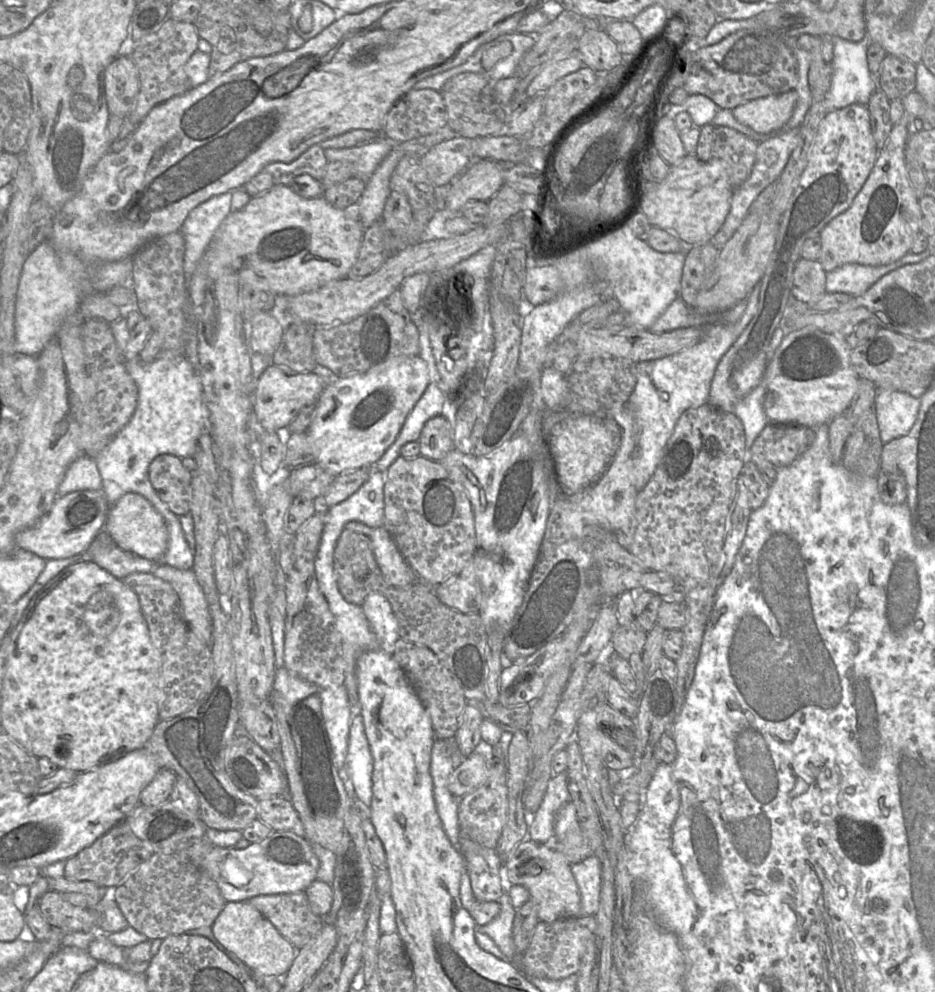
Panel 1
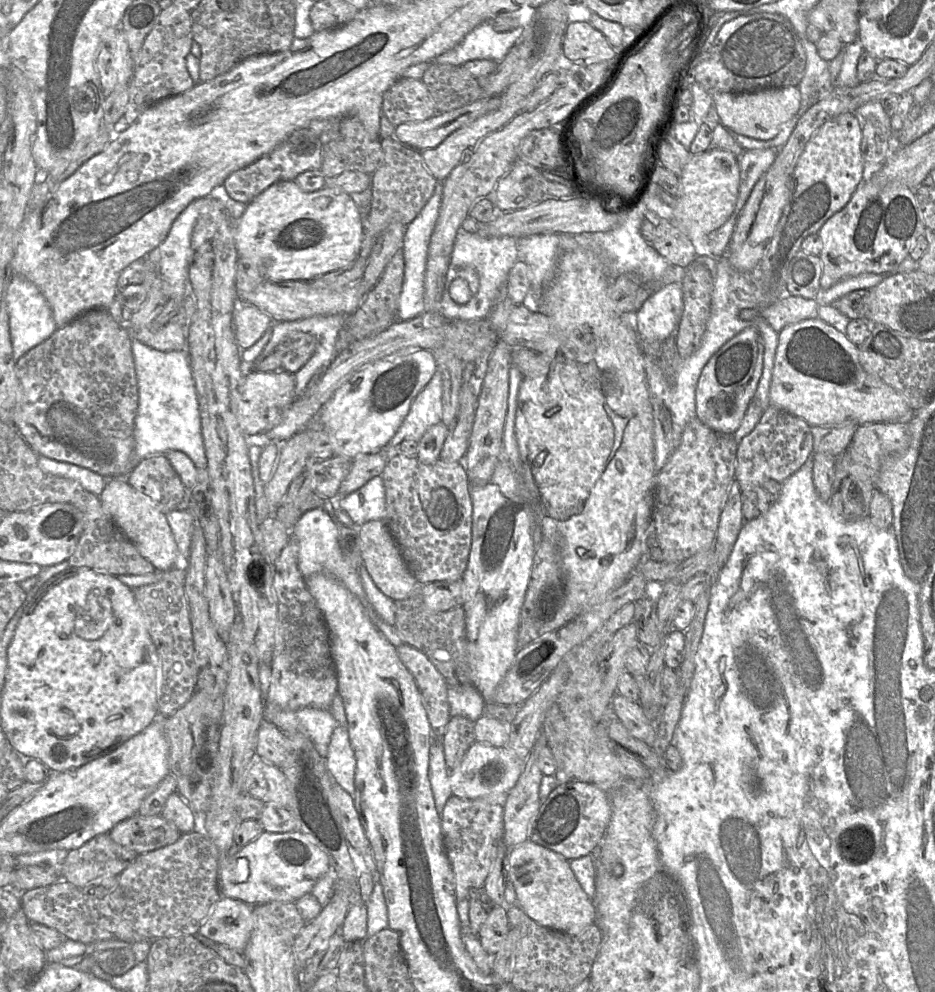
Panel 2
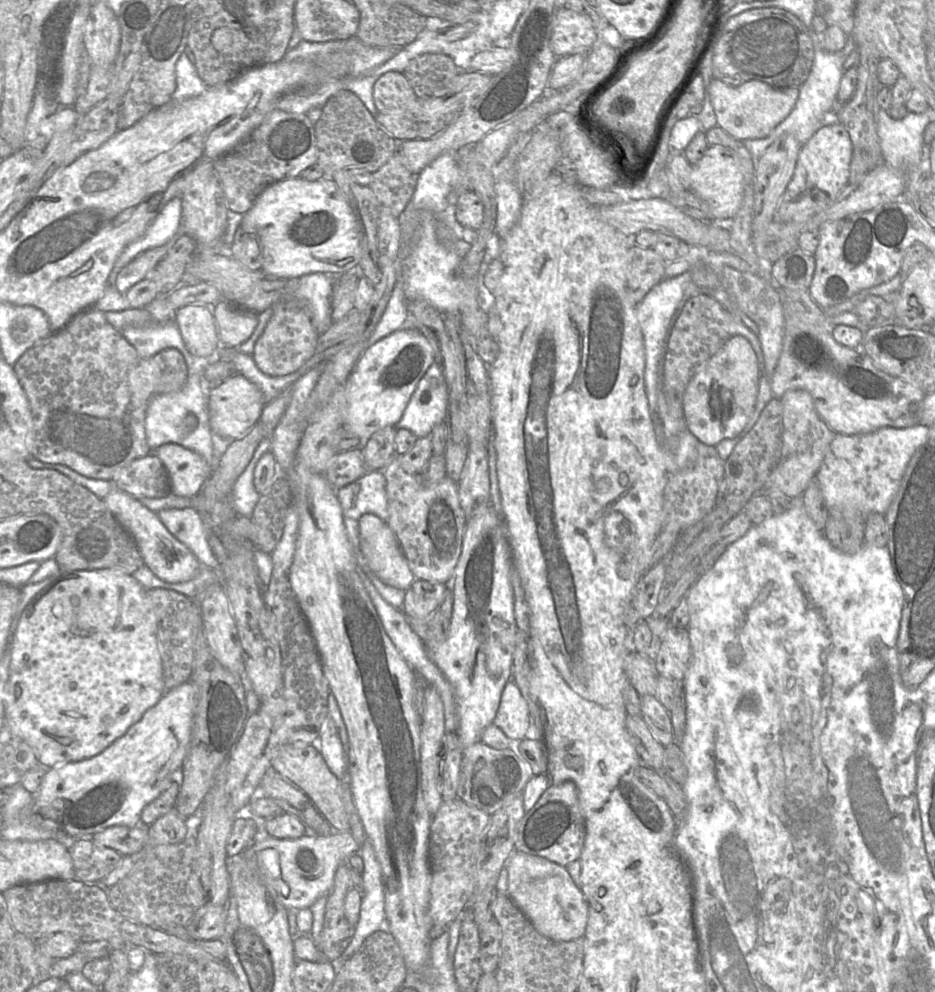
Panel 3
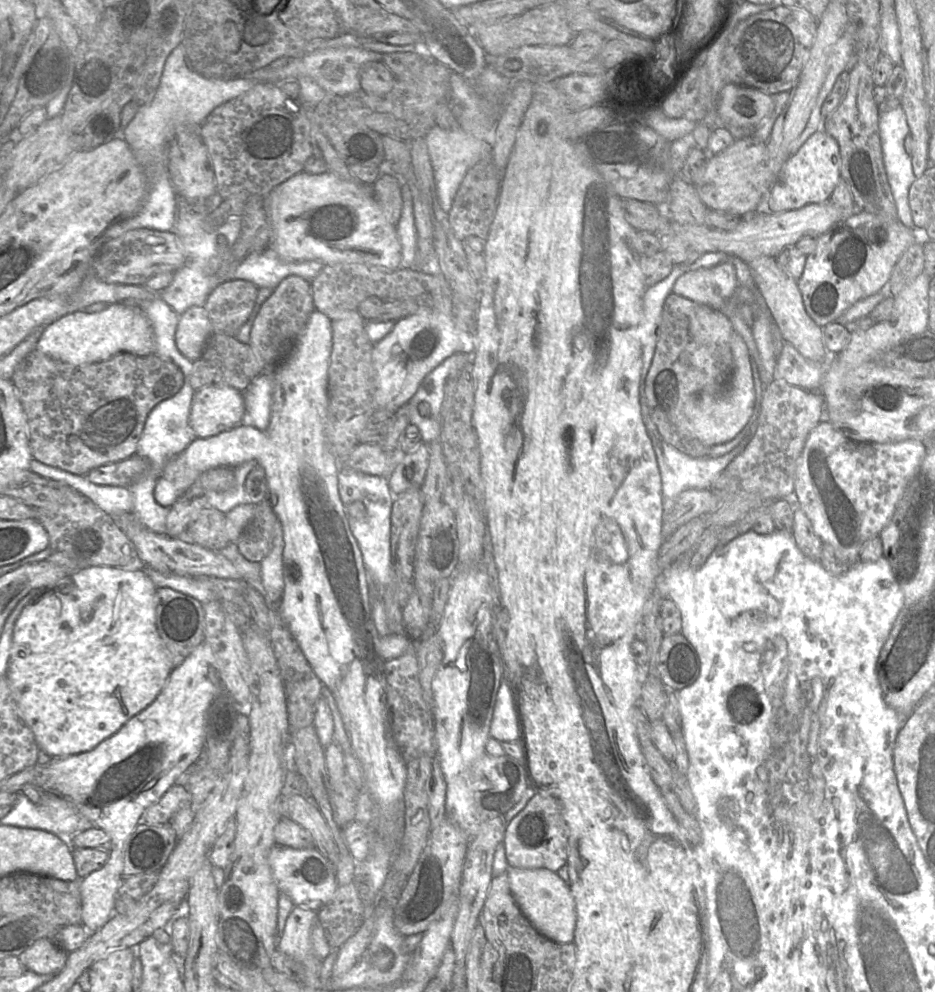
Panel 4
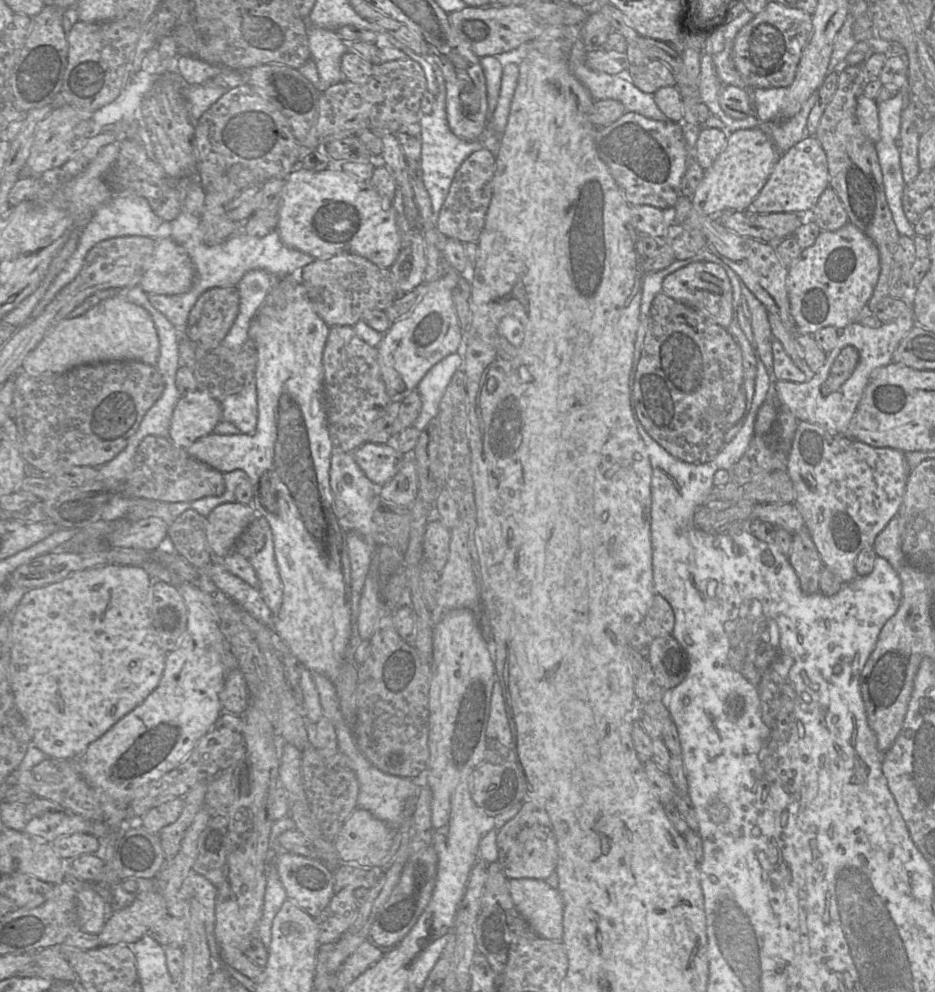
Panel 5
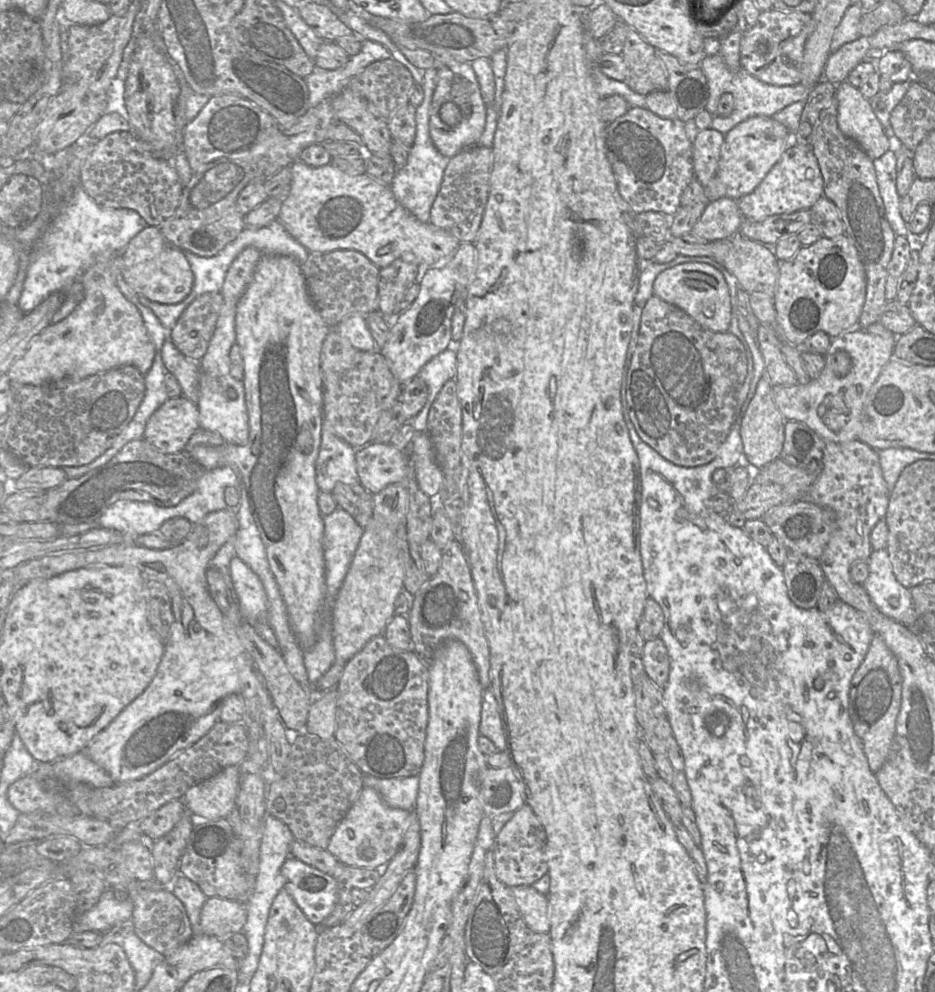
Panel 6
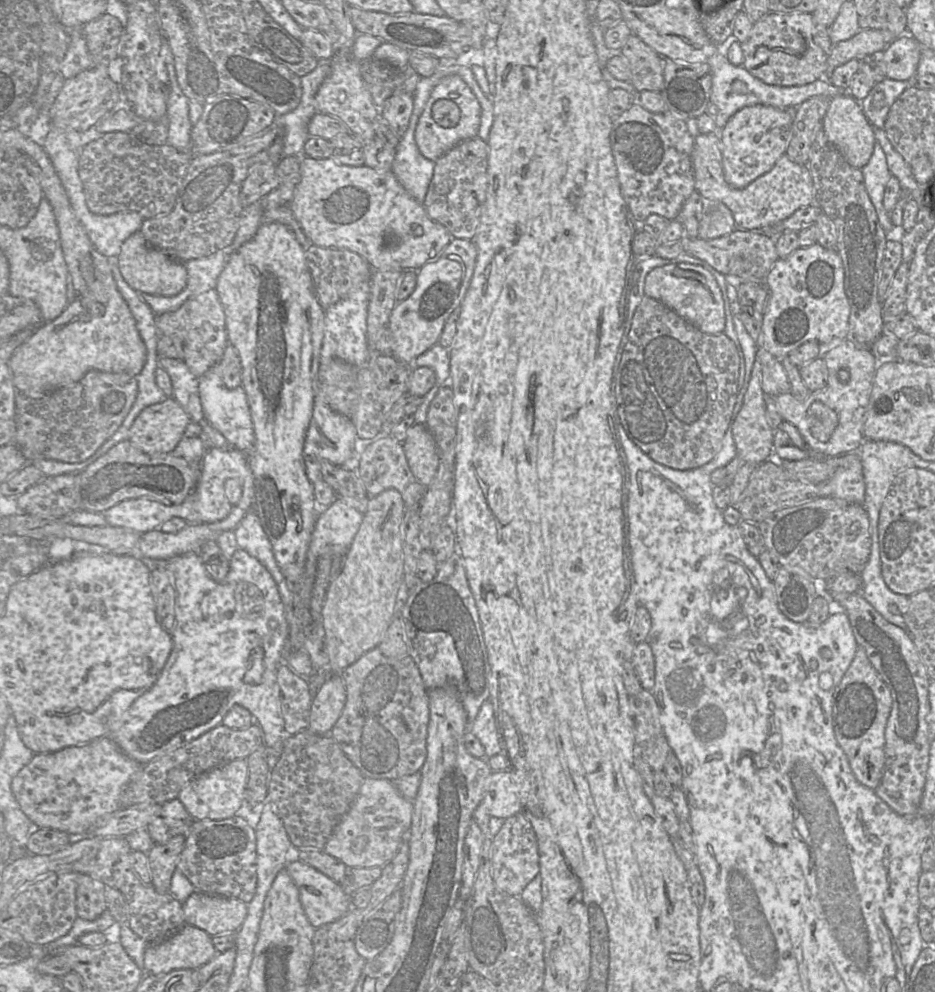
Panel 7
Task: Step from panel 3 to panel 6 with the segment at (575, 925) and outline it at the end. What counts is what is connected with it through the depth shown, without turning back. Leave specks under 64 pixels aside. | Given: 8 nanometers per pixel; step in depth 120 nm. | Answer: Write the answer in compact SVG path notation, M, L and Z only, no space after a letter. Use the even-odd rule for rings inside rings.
M532 886L512 888L519 910L527 926L534 932L549 934L548 898Z

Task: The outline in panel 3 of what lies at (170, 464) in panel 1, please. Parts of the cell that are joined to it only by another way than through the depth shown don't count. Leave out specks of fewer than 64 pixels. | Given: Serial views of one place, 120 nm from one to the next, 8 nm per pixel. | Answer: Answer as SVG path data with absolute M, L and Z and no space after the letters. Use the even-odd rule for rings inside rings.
M154 452L118 470L111 482L137 499L161 498L170 493L167 470Z

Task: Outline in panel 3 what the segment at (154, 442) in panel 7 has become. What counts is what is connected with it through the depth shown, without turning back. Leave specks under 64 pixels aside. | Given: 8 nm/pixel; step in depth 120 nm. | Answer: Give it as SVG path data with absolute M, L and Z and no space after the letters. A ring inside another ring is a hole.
M234 374L222 382L214 384L208 390L209 424L213 435L218 440L243 438L258 424L265 405L260 390L243 375Z

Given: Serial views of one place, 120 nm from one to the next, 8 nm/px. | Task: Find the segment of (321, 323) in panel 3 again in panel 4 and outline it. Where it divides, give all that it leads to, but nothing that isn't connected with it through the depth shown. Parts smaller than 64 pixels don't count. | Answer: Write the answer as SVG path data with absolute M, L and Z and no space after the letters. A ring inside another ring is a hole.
M270 249L250 253L238 266L232 279L246 280L258 288L274 289L284 278L298 276L305 280L314 279L324 264L316 260L289 262L280 259Z

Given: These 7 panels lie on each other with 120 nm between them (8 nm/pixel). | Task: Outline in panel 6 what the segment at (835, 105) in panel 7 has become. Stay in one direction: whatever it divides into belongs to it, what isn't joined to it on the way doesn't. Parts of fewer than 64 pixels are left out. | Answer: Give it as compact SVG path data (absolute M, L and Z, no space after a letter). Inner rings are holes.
M847 81L836 85L839 129L855 140L871 160L890 150L891 143L878 121L870 101Z

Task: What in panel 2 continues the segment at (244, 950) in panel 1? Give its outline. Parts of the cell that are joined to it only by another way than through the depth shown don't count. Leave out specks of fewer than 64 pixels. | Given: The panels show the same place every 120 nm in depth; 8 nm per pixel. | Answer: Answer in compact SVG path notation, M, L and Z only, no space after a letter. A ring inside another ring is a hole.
M222 896L198 933L238 953L243 953L254 927L254 906Z

